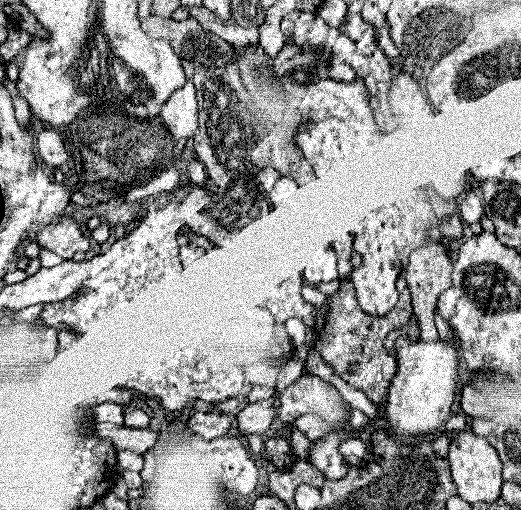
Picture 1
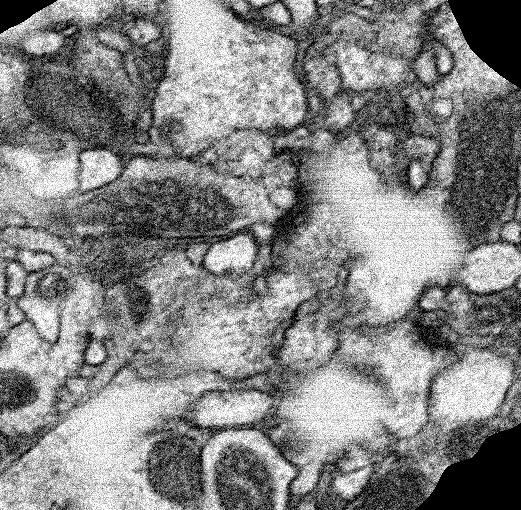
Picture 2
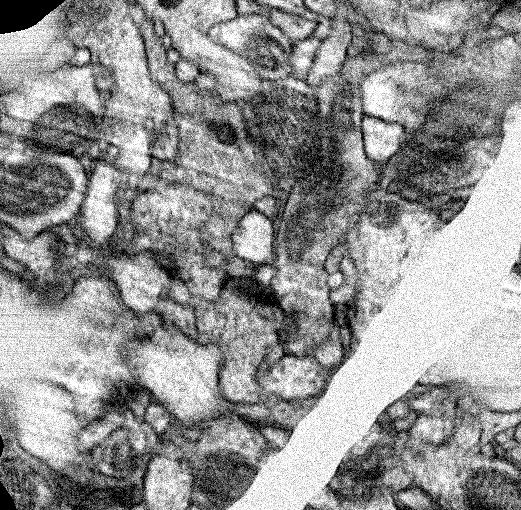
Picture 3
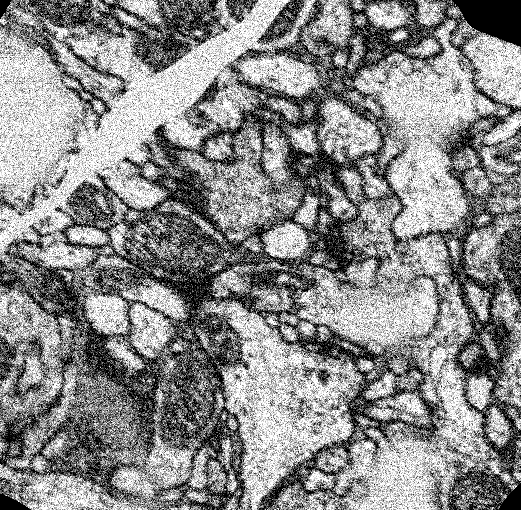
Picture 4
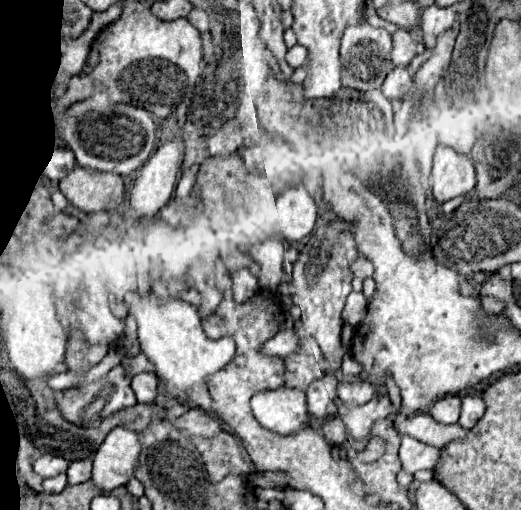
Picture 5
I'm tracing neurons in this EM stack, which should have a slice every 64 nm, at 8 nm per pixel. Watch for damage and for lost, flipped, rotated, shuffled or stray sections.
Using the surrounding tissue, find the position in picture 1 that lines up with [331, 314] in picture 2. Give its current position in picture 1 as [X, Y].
[421, 301]

